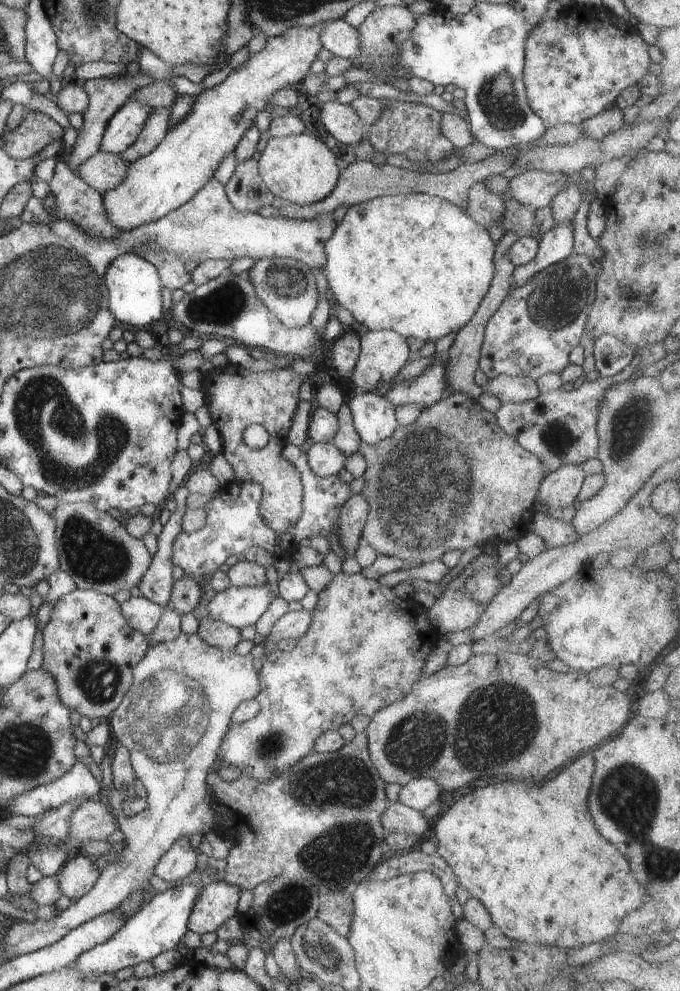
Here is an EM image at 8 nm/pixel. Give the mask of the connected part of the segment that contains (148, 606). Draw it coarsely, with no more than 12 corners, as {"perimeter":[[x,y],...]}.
{"perimeter":[[142,596],[120,606],[126,622],[144,636],[165,609]]}

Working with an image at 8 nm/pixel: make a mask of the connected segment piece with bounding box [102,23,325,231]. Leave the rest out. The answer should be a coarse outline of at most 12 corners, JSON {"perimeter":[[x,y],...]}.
{"perimeter":[[324,23],[267,37],[123,183],[120,231],[180,208],[214,178],[274,93],[299,87]]}

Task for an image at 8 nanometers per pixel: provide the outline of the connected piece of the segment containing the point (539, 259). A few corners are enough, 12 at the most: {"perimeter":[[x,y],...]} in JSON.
{"perimeter":[[573,222],[554,225],[537,255],[515,267],[511,286],[523,287],[550,265],[574,255]]}

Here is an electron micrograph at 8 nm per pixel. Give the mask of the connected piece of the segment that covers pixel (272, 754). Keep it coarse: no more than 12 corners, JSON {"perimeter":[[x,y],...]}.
{"perimeter":[[333,575],[259,674],[226,763],[266,783],[402,700],[439,632],[412,597]]}

